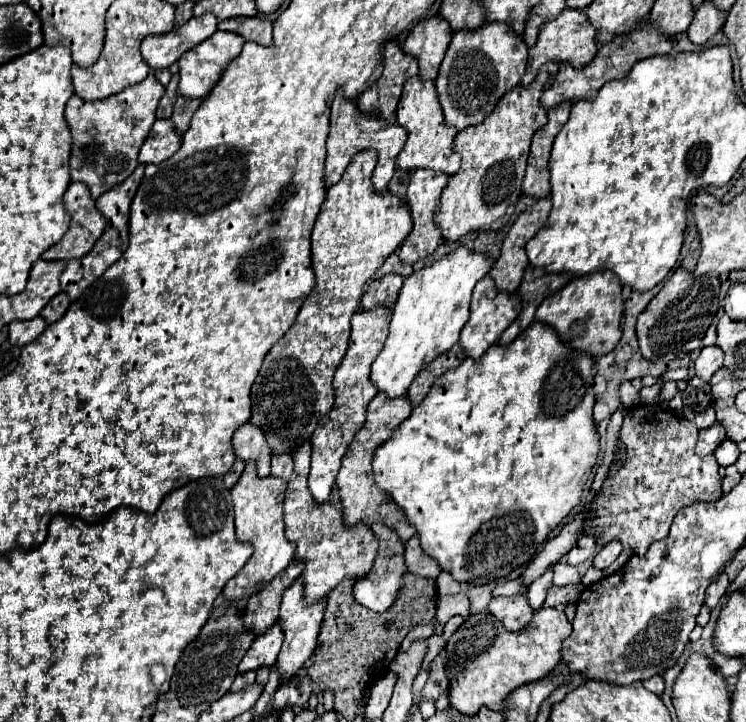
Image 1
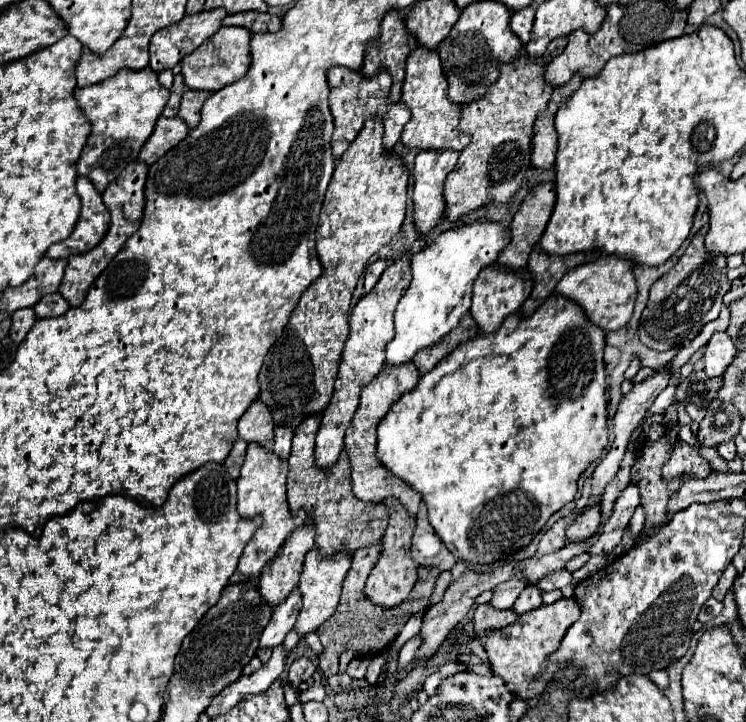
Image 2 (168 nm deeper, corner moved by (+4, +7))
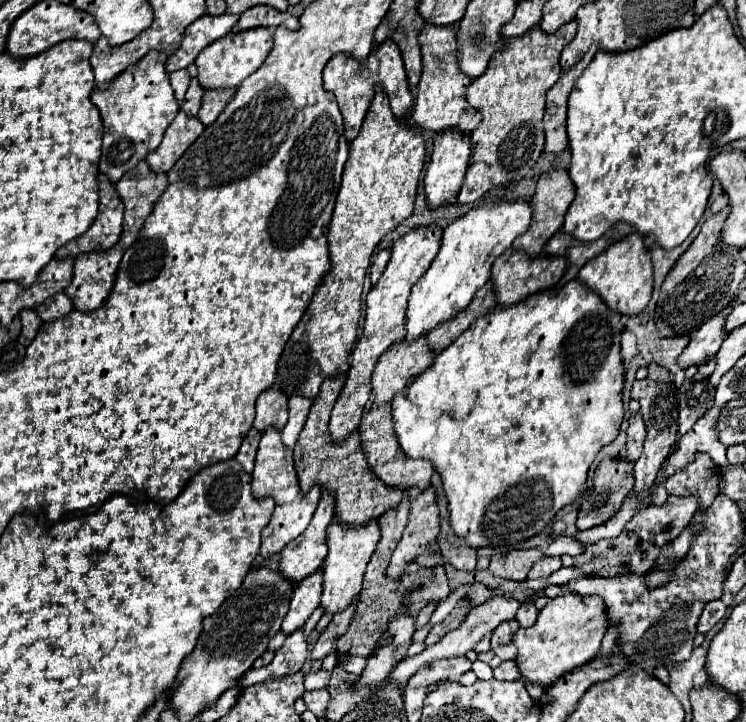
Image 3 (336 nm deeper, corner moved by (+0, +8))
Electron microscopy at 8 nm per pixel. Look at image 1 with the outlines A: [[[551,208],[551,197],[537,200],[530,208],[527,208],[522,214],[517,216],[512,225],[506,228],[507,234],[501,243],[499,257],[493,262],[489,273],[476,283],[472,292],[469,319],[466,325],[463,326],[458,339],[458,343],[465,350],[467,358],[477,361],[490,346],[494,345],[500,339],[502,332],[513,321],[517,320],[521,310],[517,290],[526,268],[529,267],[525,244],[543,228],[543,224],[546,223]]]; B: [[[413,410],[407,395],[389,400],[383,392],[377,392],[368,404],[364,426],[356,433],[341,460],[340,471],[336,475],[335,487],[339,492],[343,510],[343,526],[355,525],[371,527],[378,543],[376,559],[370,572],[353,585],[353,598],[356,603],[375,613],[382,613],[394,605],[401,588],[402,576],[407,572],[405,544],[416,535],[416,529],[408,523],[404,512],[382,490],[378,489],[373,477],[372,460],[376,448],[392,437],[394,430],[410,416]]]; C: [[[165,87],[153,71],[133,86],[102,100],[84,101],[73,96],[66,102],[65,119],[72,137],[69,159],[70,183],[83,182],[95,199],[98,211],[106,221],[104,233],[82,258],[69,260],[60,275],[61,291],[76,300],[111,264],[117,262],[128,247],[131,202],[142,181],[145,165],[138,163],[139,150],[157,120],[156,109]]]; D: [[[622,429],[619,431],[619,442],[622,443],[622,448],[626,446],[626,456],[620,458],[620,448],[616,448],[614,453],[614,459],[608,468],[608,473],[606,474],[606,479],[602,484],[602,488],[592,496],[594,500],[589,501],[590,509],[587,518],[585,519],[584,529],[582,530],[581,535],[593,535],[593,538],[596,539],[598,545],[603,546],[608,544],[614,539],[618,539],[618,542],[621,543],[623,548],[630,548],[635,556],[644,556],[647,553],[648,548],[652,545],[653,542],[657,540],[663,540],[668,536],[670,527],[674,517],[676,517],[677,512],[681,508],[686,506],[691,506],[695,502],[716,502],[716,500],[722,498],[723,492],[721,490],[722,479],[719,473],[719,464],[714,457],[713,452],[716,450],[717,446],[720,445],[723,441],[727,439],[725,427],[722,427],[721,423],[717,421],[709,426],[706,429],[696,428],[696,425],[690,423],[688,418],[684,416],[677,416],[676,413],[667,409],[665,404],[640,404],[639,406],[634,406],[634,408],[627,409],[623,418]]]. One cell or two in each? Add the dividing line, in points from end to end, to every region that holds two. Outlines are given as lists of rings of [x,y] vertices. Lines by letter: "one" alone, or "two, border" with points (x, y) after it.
A: two, border (488, 273), (497, 289), (510, 294), (516, 293)
B: two, border (370, 526), (378, 521), (384, 523), (393, 530), (404, 545)
C: two, border (138, 163), (124, 181), (107, 189), (95, 199)
D: two, border (699, 429), (694, 451), (700, 456), (712, 455)

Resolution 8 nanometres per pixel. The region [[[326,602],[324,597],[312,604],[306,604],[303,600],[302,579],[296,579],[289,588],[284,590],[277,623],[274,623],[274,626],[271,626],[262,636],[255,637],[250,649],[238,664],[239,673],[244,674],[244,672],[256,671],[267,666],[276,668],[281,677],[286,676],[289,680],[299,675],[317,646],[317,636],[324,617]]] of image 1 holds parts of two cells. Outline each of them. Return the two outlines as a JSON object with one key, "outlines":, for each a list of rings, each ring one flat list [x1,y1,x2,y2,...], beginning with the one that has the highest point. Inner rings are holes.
{"outlines":[[[301,578,296,579,289,588,284,590,277,618,277,624,282,628,283,642,277,660,273,664,273,668,278,670,281,677,286,676,290,680,291,677,299,675,303,665,312,656,317,646,317,636,324,617,326,602,326,597,324,597,312,604,306,604,306,601,303,600]],[[274,623,262,636,255,637,244,658,238,664,240,674,256,671,263,666,273,667,283,642,282,628]]]}

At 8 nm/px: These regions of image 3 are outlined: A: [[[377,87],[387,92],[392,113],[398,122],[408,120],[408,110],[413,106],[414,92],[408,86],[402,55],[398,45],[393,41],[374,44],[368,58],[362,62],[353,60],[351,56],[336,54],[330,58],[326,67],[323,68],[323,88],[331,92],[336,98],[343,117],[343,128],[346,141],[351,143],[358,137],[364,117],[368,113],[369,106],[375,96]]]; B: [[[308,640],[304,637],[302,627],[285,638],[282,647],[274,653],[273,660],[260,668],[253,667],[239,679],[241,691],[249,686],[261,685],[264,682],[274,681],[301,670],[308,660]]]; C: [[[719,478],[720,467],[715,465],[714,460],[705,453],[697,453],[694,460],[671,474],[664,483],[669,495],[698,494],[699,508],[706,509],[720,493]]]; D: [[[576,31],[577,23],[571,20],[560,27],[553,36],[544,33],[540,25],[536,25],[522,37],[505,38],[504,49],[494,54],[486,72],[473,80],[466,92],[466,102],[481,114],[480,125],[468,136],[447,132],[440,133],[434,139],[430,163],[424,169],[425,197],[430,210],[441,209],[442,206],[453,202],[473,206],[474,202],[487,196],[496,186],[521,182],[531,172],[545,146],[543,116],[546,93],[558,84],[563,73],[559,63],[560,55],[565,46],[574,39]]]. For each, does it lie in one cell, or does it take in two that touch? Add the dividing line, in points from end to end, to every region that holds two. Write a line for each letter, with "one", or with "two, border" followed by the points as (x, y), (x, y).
A: one
B: one
C: one
D: two, border (469, 136), (471, 152), (456, 201)

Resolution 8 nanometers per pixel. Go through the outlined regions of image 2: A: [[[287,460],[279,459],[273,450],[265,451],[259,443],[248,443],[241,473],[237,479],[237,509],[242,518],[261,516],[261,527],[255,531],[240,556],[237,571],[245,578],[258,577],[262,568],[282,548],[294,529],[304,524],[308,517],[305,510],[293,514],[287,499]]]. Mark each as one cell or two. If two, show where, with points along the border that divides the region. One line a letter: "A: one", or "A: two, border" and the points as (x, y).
A: one

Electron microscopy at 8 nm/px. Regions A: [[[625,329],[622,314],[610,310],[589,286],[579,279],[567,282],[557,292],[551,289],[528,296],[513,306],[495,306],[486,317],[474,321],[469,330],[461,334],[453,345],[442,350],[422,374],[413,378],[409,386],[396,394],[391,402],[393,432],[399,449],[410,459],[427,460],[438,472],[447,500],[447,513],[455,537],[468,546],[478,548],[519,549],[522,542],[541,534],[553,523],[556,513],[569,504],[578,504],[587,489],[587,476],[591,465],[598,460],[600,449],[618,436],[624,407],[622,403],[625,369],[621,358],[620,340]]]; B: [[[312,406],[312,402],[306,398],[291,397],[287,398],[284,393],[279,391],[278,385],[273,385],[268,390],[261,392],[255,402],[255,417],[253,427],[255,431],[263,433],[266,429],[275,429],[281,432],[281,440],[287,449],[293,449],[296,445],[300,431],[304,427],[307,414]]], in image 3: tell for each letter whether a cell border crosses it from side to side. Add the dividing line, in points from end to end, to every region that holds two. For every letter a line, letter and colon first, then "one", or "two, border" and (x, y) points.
A: one
B: two, border (288, 399), (286, 421), (281, 431)

